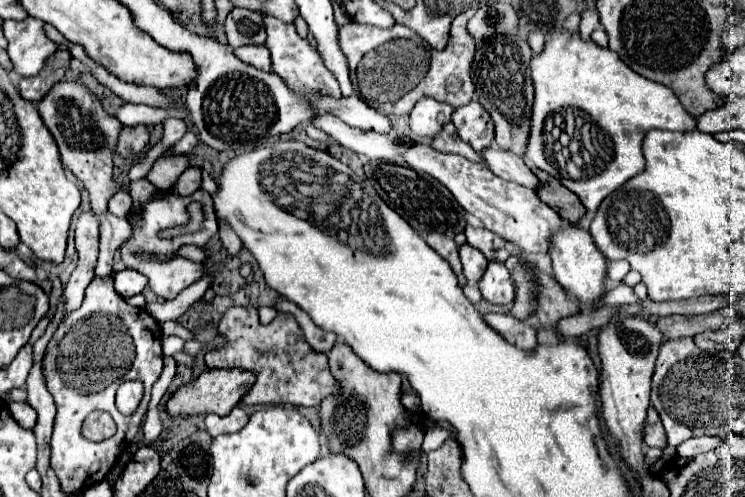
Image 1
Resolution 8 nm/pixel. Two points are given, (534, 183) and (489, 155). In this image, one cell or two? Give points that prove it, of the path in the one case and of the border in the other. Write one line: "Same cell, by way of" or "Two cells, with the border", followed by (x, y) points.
Same cell, by way of (512, 169)

